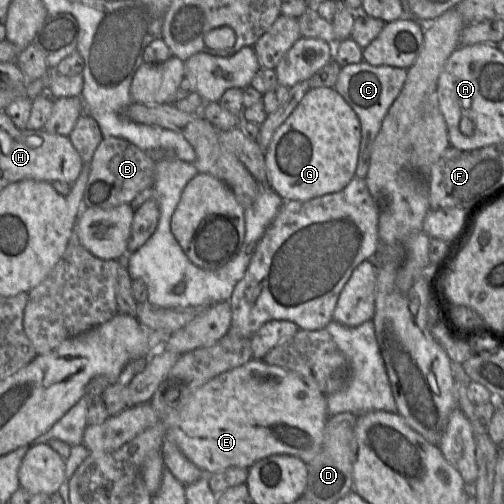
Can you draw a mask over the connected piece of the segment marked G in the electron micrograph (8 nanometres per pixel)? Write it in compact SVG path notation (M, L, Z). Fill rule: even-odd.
M334 87L310 89L265 150L269 186L284 201L308 201L343 190L355 176L361 124Z

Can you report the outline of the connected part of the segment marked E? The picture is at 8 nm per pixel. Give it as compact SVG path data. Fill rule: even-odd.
M263 358L252 359L242 366L227 371L209 380L199 387L188 399L188 401L175 413L170 413L163 421L165 425L165 438L168 438L180 449L184 456L205 474L211 475L223 471L229 467L240 467L249 469L254 463L271 455L290 455L301 459L305 464L311 462L321 451L324 430L328 420L326 396L316 389L309 387L297 374L279 367L269 365Z

